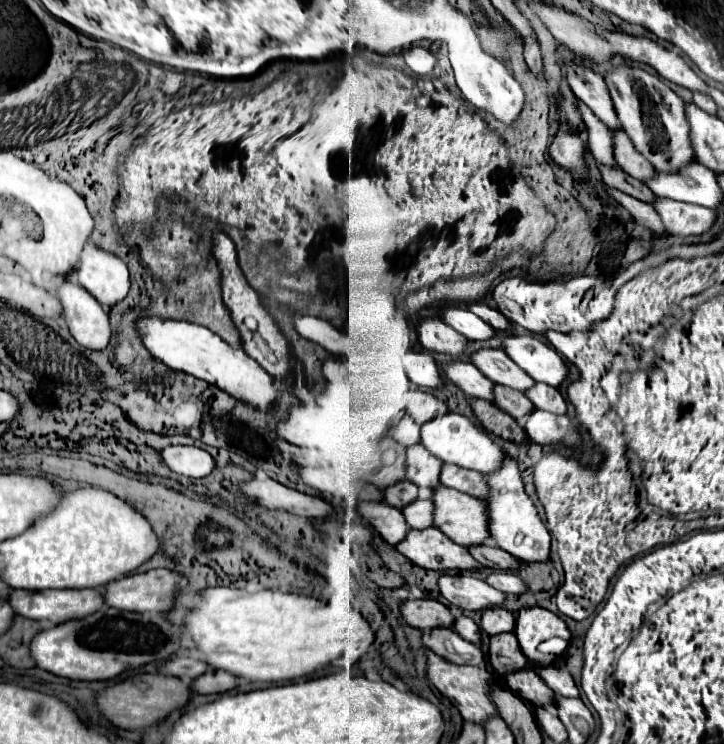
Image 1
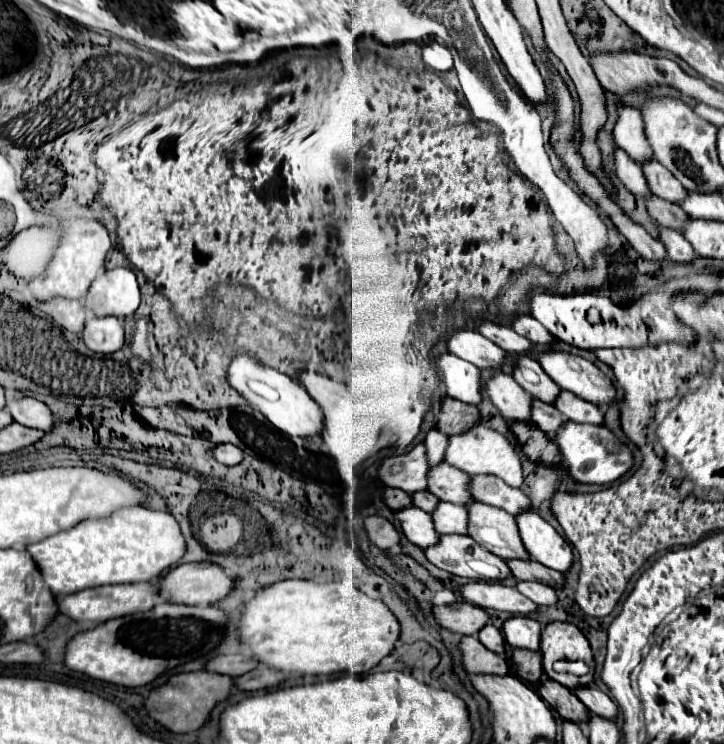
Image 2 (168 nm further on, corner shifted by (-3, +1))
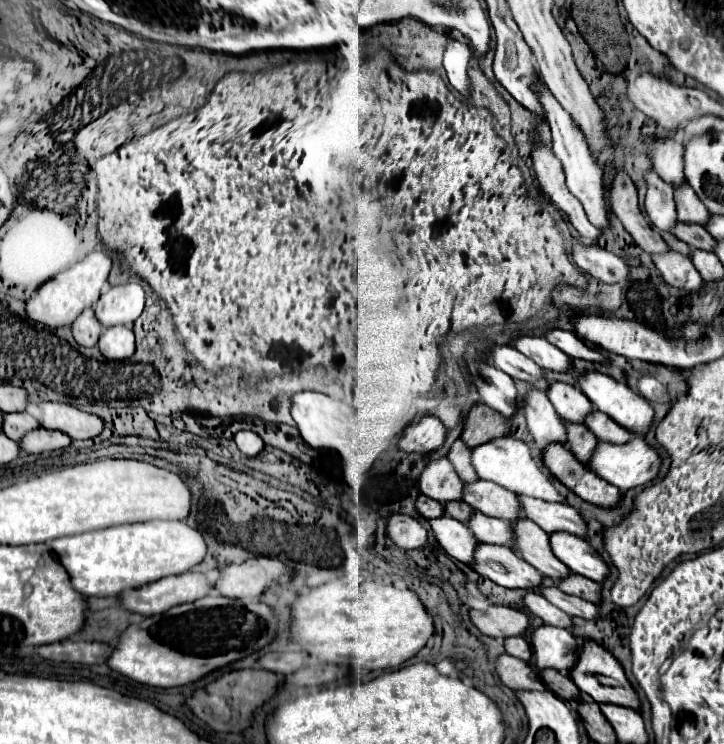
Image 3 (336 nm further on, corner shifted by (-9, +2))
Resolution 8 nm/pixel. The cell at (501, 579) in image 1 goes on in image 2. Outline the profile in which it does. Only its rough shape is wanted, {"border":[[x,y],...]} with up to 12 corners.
{"border":[[518,581],[516,589],[536,605],[556,605],[558,595],[550,585]]}

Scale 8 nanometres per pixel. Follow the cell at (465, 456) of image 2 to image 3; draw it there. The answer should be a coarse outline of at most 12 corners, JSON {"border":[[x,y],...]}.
{"border":[[514,436],[472,448],[482,480],[564,502]]}

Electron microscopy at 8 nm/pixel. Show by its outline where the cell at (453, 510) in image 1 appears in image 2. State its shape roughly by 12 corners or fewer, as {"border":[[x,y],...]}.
{"border":[[468,505],[470,537],[506,561],[532,559],[514,515]]}

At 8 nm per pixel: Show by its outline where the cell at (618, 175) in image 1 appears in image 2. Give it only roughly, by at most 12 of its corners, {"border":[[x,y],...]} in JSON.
{"border":[[650,197],[650,217],[666,229],[684,231],[690,217],[680,205]]}

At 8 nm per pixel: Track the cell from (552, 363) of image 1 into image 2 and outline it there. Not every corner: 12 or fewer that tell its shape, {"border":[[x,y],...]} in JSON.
{"border":[[540,353],[564,391],[594,405],[616,403],[616,387],[592,361]]}

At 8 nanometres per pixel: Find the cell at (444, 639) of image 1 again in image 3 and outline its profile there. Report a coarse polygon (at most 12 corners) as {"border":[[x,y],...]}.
{"border":[[498,656],[496,676],[512,690],[546,690],[534,666]]}

